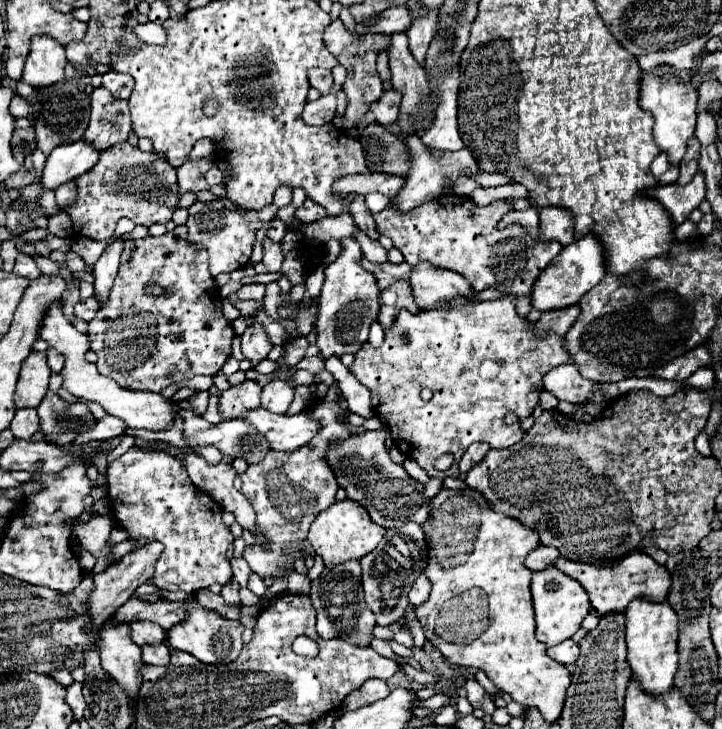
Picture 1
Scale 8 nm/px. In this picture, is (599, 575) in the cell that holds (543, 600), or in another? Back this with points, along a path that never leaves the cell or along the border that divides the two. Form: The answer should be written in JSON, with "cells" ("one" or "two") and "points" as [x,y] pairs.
{"cells":"two","points":[[554,567],[582,584],[590,597],[591,613]]}

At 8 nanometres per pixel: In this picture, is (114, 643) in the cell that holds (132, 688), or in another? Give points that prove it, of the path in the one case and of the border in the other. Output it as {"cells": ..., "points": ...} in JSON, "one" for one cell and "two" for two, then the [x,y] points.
{"cells":"one","points":[[131,684]]}

